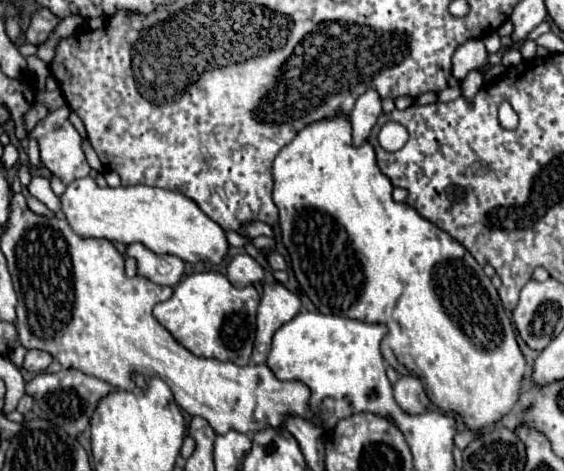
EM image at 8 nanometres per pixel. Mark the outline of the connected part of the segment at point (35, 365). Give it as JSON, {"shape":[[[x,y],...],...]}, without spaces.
{"shape":[[[32,349],[26,353],[26,359],[24,359],[24,369],[26,371],[34,371],[34,373],[44,373],[46,367],[52,363],[52,355],[46,353],[46,351],[38,351],[38,349]]]}

